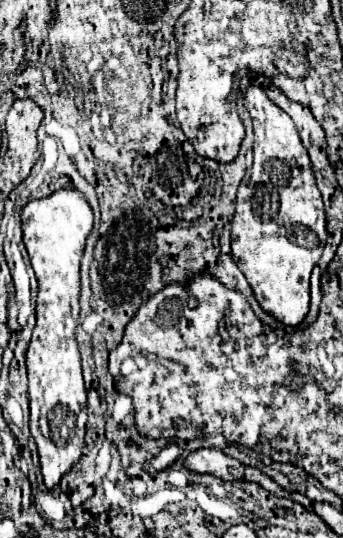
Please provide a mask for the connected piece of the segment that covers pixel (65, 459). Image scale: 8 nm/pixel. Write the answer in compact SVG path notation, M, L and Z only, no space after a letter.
M62 188L50 196L30 200L22 210L24 244L38 278L38 300L36 300L36 326L26 352L28 366L28 394L30 394L30 432L38 446L42 464L42 476L48 488L56 486L60 478L80 460L84 448L84 424L86 424L86 388L80 368L80 352L76 344L76 320L80 314L80 258L84 254L86 238L92 230L94 214L80 190Z

